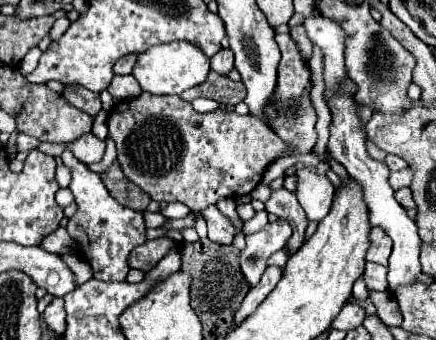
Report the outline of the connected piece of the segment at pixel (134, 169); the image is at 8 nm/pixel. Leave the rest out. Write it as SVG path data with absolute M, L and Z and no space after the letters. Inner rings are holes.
M141 92L139 98L121 100L113 106L107 126L109 138L117 146L117 160L123 174L141 190L145 190L153 200L183 202L191 210L203 210L223 198L247 196L261 182L267 166L275 162L277 156L281 156L285 150L281 138L267 126L261 126L261 122L257 122L257 118L251 114L239 116L237 112L229 112L225 108L199 114L179 96L155 96Z

